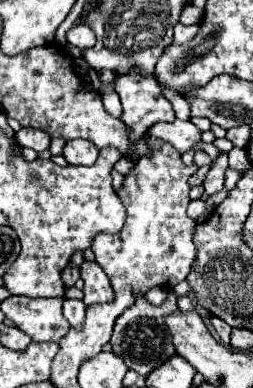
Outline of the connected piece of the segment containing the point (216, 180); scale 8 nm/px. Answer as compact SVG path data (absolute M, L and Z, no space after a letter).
M221 153L217 161L213 161L212 165L205 177L205 193L207 195L215 195L223 189L223 173L225 173L228 165L228 154Z

